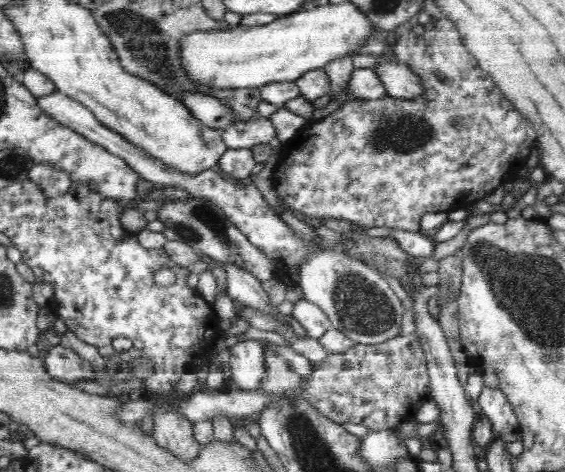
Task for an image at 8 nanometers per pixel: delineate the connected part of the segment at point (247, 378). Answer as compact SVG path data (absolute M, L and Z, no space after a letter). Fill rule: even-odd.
M239 341L231 349L229 365L234 388L238 391L256 391L265 375L265 349L261 341Z

